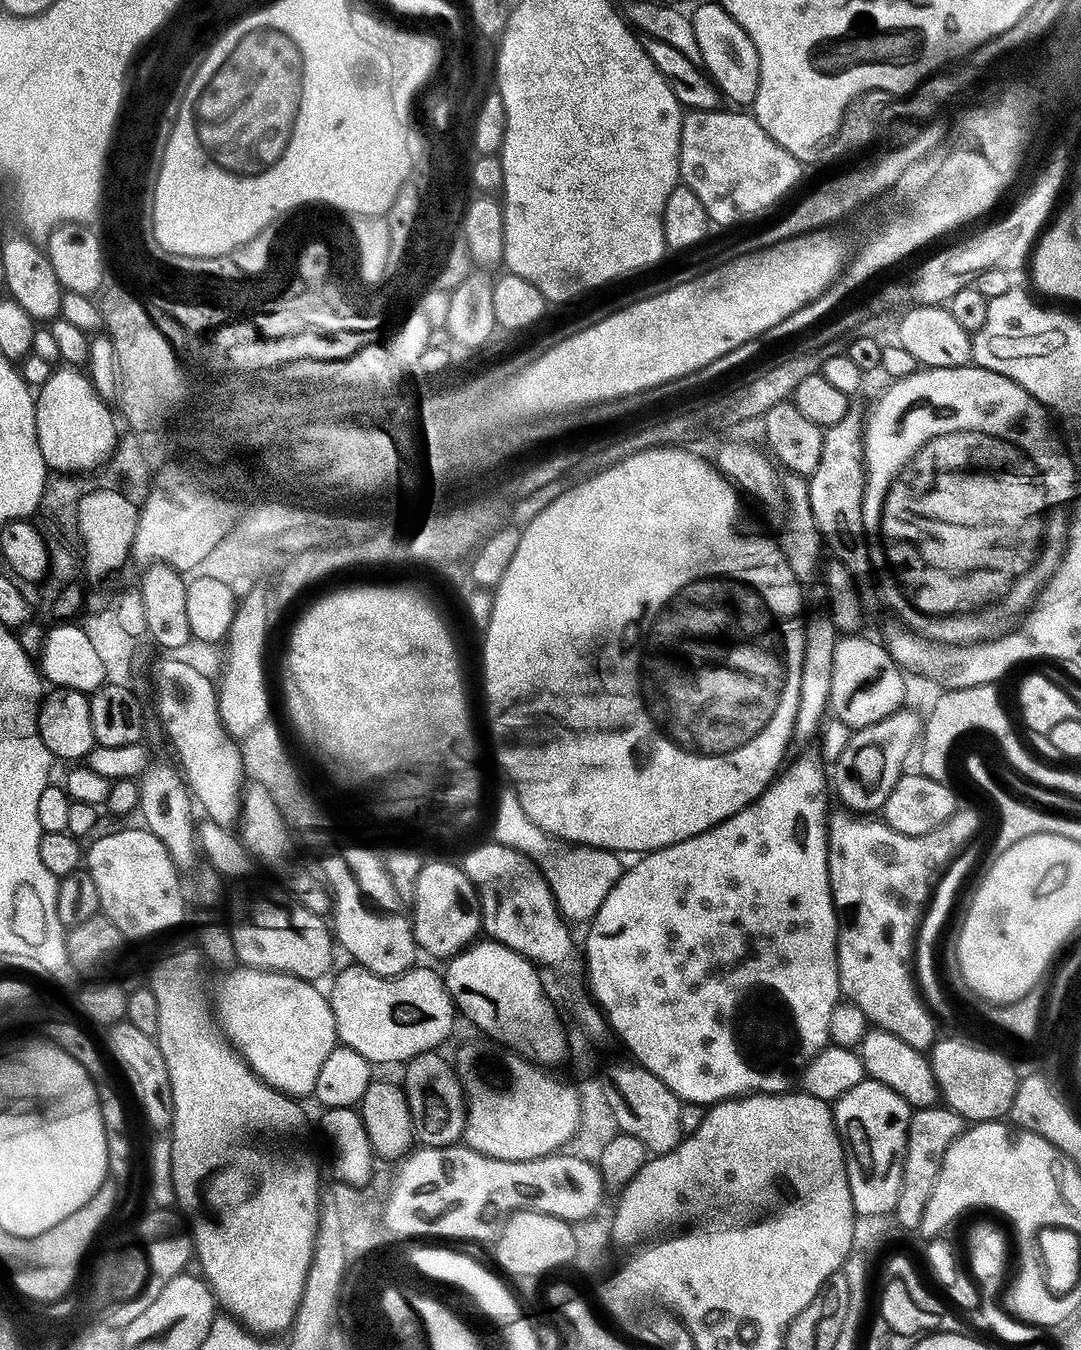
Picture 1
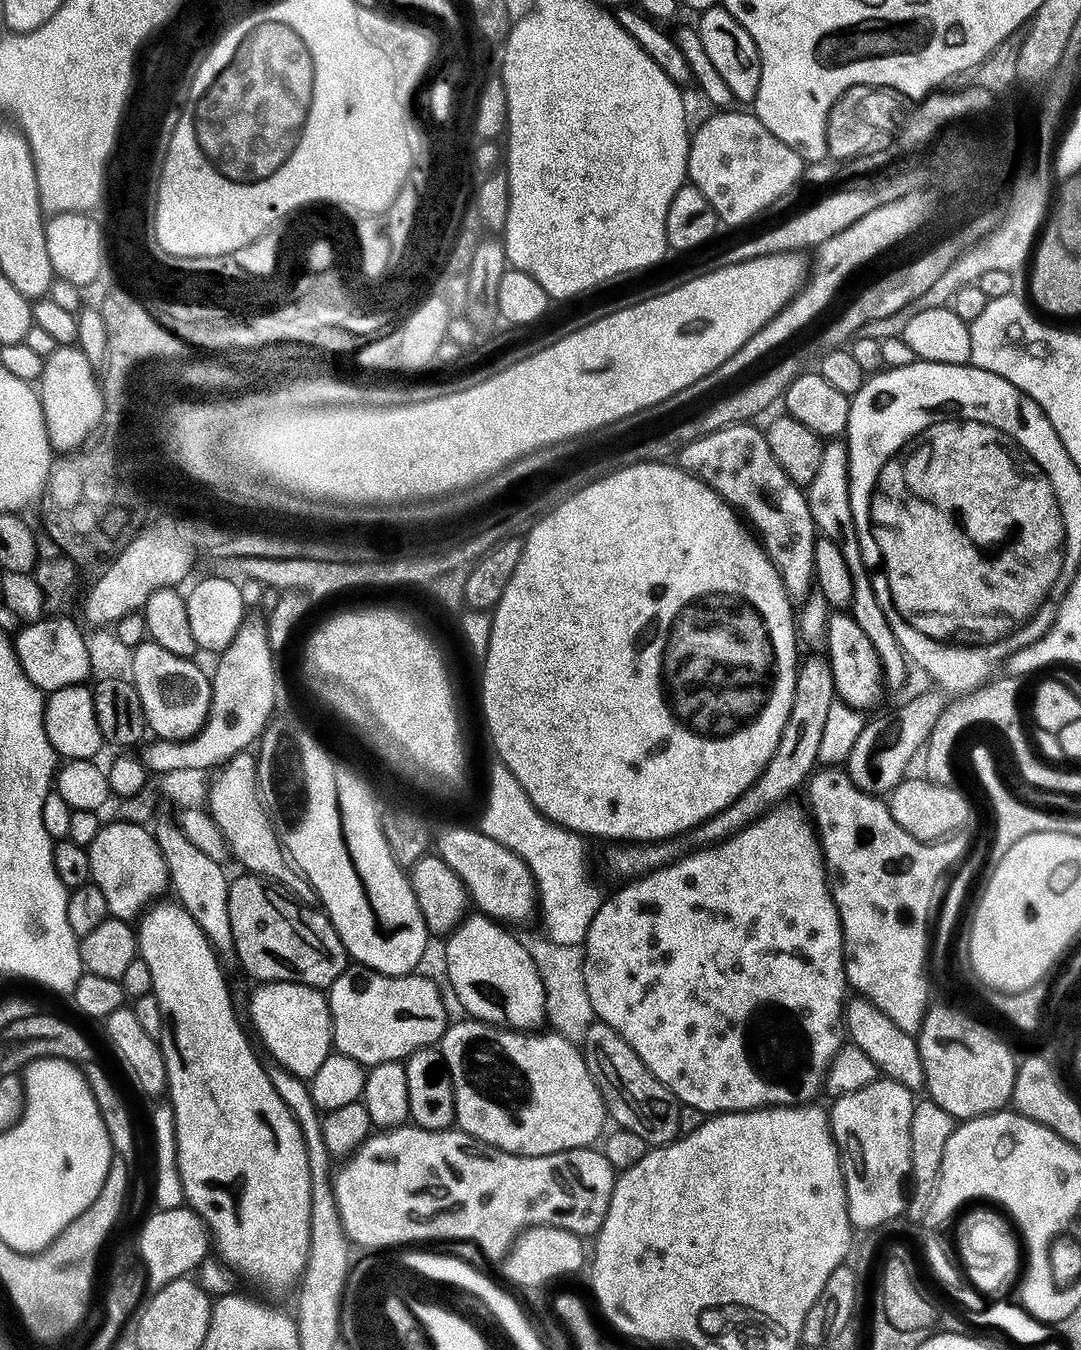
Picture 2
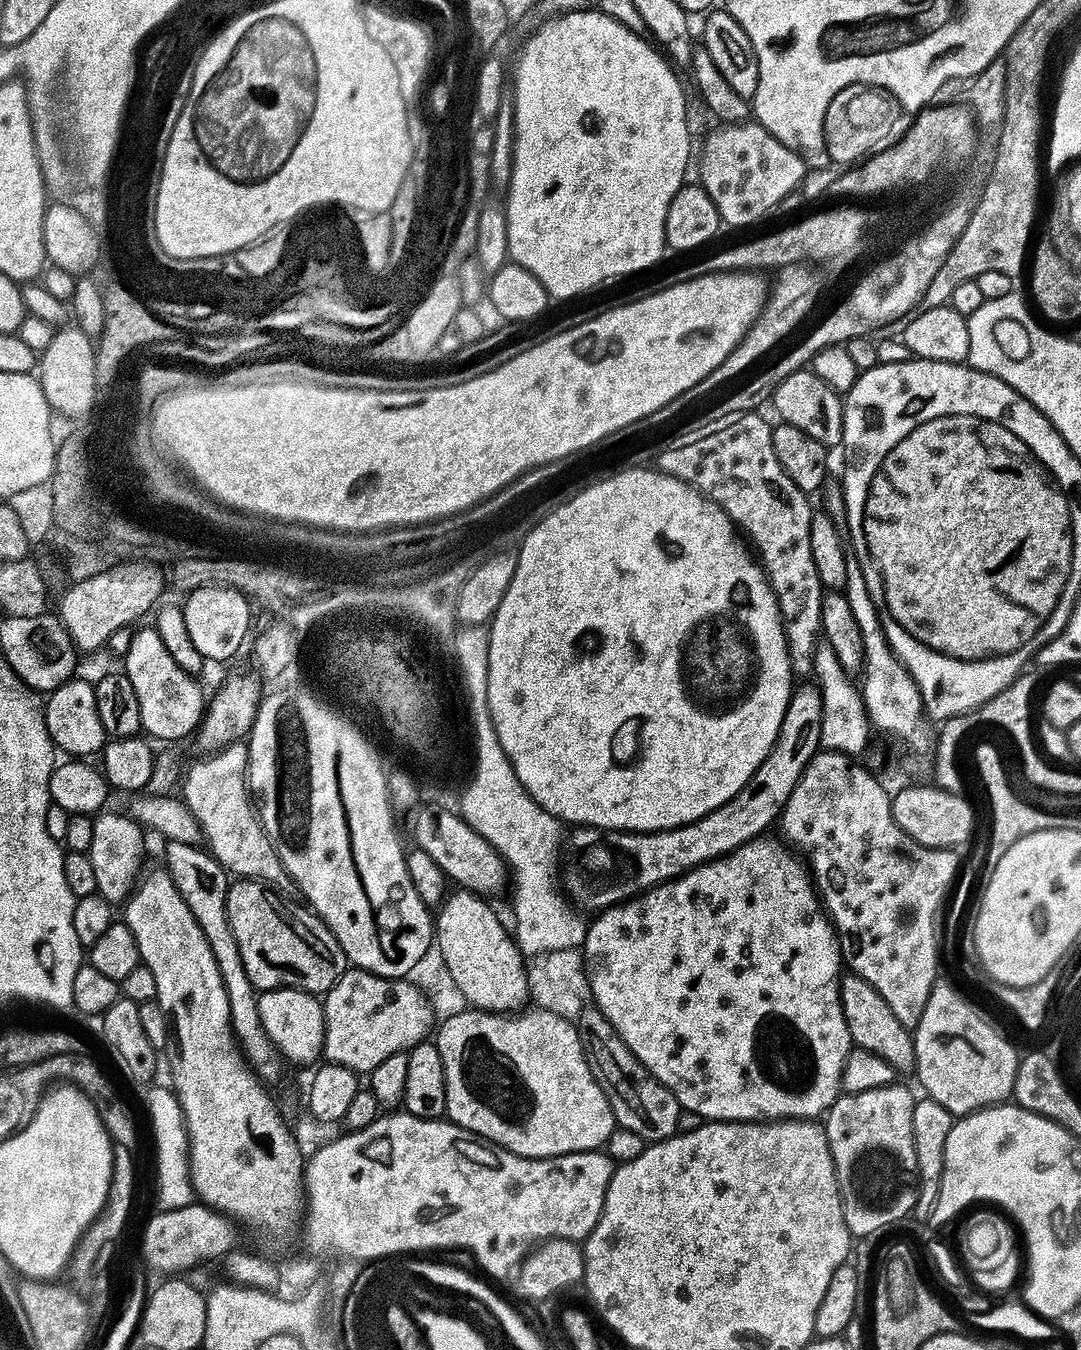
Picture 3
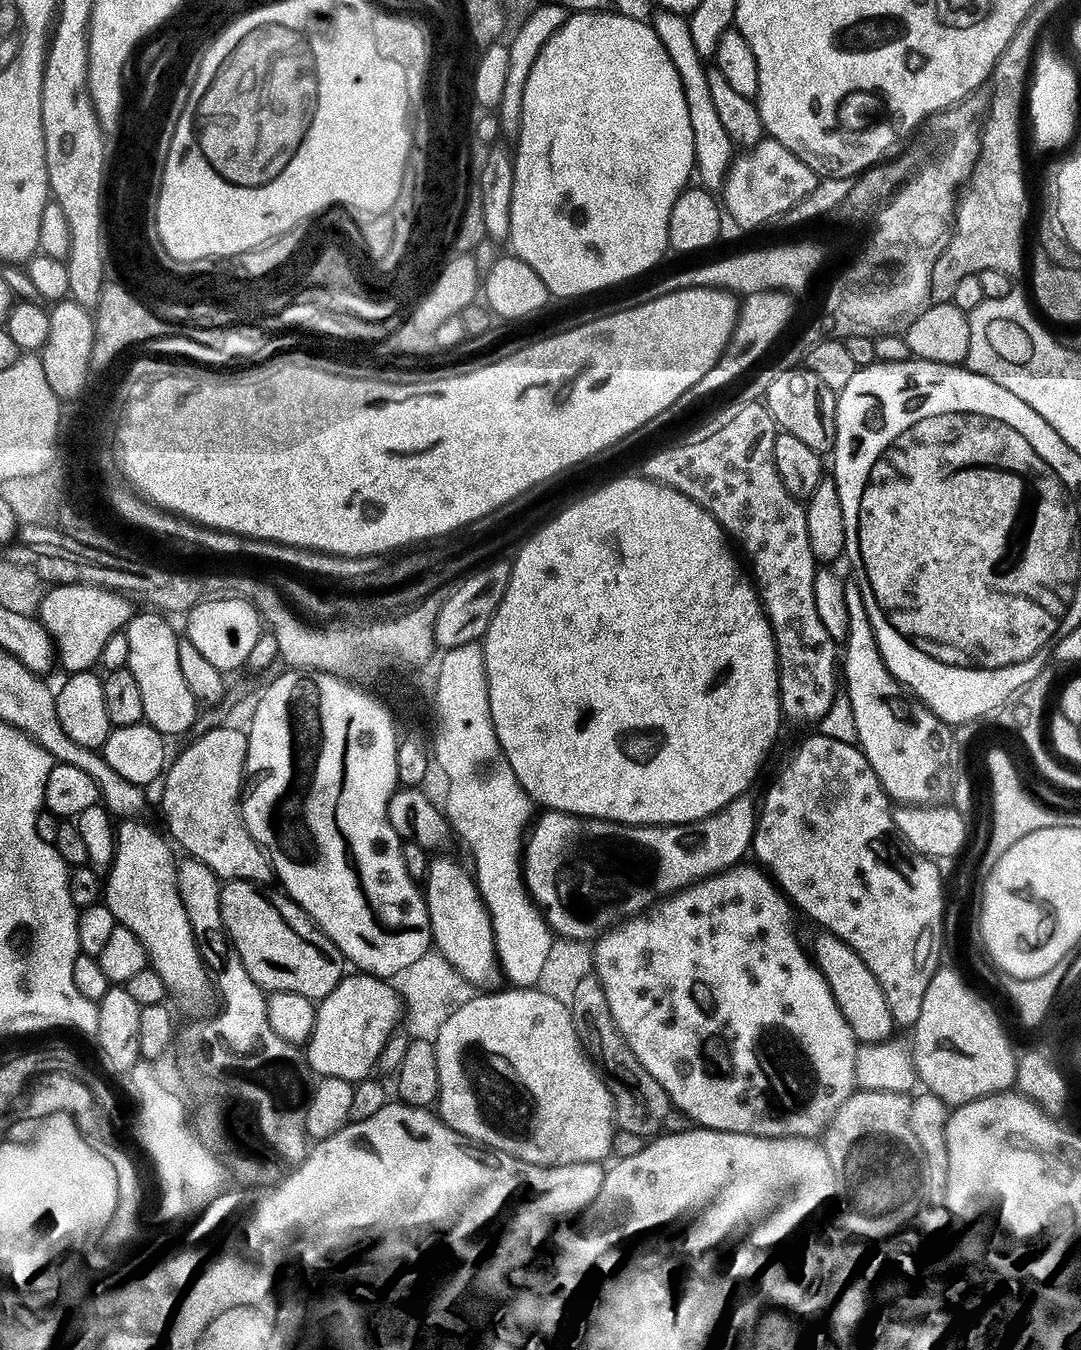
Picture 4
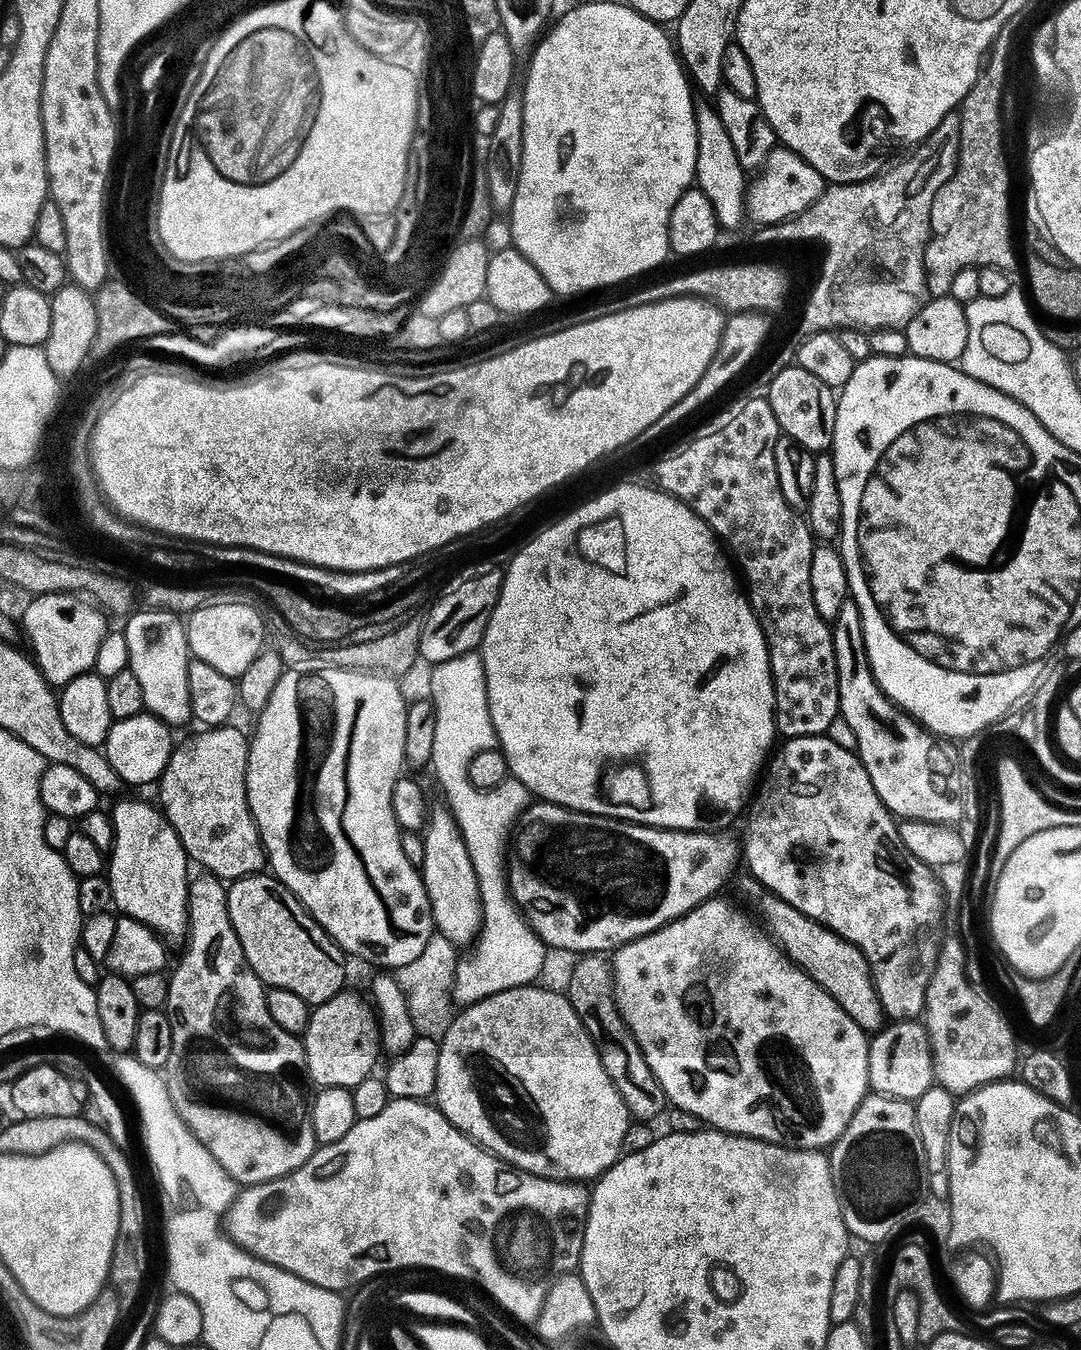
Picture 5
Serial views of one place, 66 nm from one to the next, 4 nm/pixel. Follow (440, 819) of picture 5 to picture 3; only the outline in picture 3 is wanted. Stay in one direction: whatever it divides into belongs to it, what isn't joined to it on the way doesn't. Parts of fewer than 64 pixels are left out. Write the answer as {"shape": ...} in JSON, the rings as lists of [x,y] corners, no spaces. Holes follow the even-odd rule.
{"shape":[[[467,890],[452,891],[445,895],[435,913],[434,944],[440,948],[455,985],[473,1009],[501,1014],[521,1011],[530,1000],[528,969],[509,929],[504,929],[485,897]]]}

